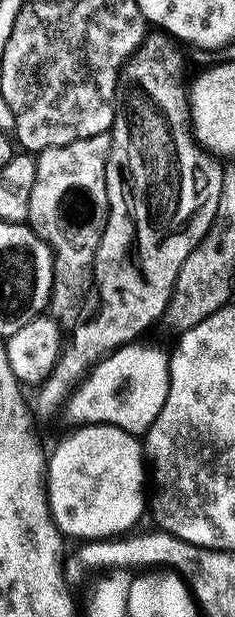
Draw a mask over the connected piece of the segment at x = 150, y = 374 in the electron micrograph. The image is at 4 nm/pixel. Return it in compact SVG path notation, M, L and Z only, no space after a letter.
M131 343L106 354L89 374L74 385L64 401L71 426L115 425L128 433L144 435L164 407L170 386L170 358L143 343Z

